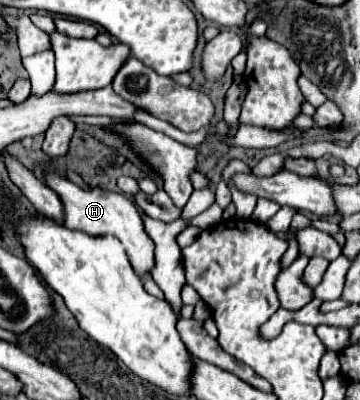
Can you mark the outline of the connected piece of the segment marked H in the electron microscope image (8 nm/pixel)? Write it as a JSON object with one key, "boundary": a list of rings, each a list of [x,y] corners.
{"boundary":[[[46,172],[44,184],[60,196],[60,202],[64,204],[64,226],[66,228],[82,230],[90,236],[104,236],[104,234],[116,236],[122,242],[136,274],[140,278],[150,274],[150,270],[154,266],[154,244],[148,238],[148,234],[144,232],[140,212],[128,196],[122,196],[120,192],[112,192],[112,190],[100,188],[100,186],[78,186],[58,172]]]}

